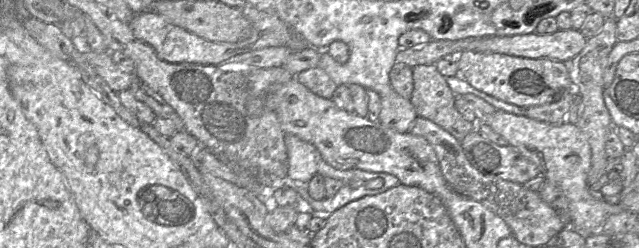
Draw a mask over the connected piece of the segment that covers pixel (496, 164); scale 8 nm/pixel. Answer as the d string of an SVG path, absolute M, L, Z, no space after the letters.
M477 129L460 143L468 161L483 174L519 184L541 175L540 168L516 148L500 146Z

